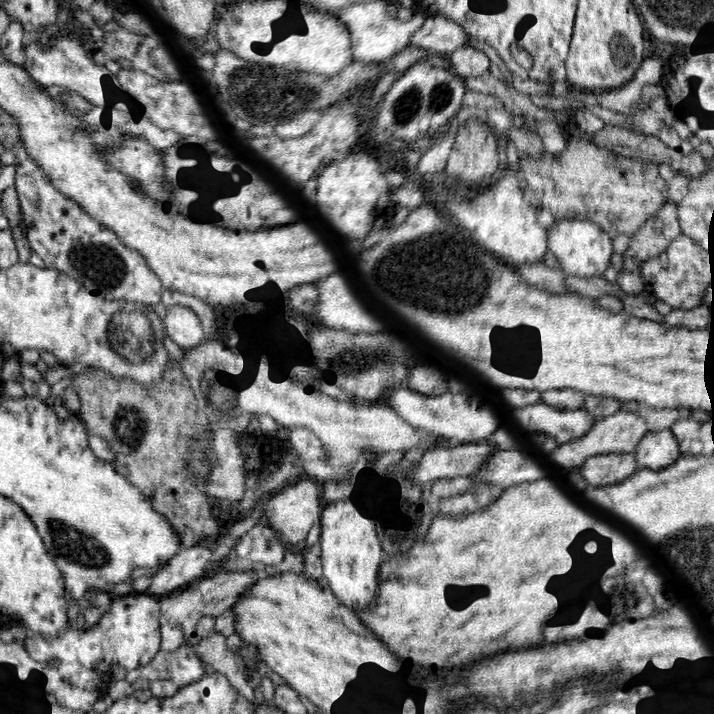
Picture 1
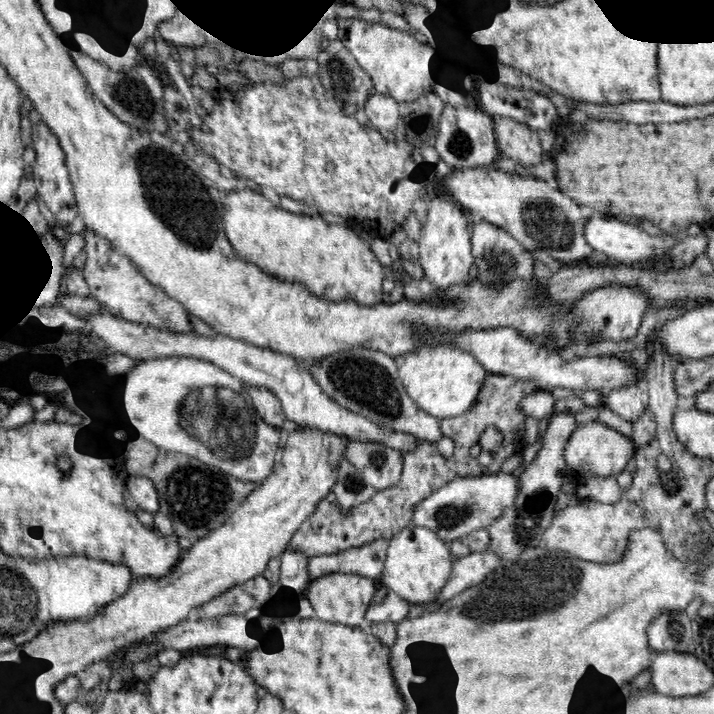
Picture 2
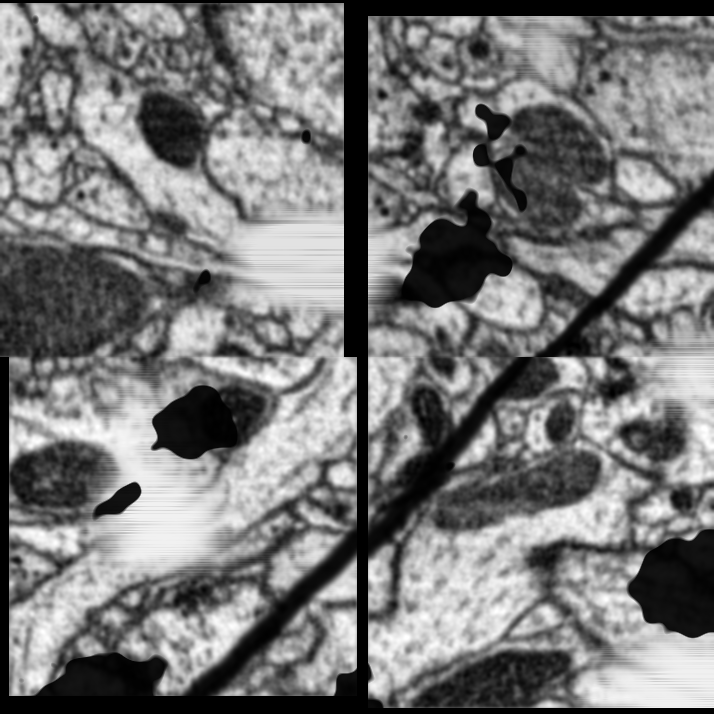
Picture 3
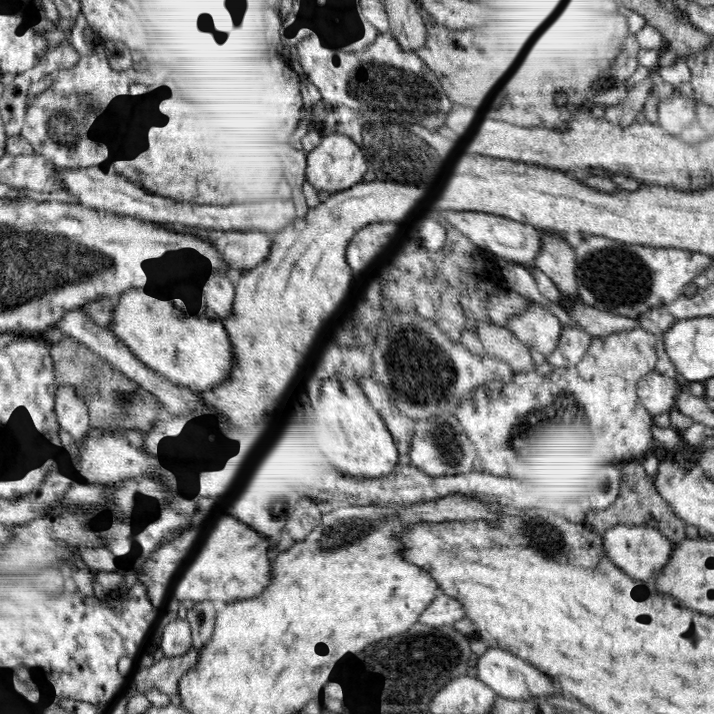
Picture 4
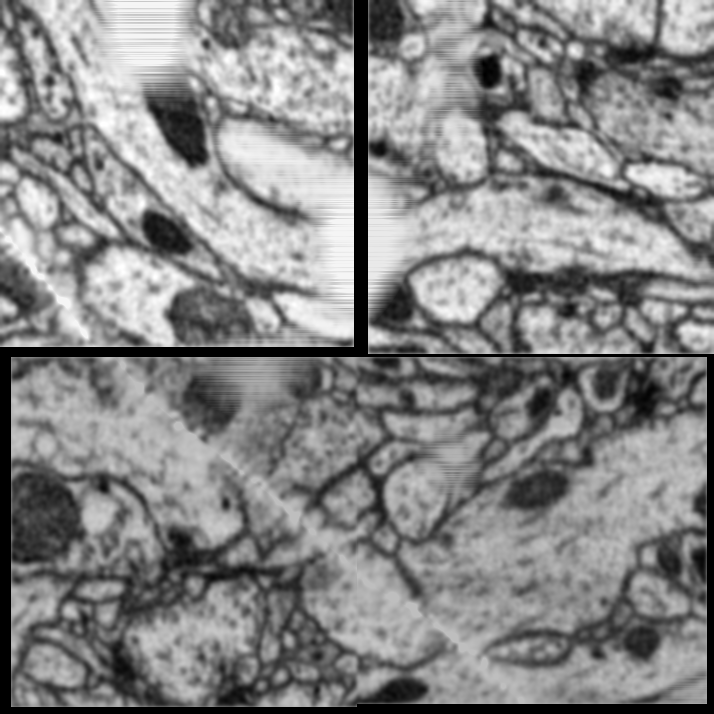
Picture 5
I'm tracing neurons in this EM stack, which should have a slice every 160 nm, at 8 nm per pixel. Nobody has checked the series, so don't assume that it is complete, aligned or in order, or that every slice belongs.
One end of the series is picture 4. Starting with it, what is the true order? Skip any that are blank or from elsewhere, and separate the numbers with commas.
4, 3, 2, 5, 1

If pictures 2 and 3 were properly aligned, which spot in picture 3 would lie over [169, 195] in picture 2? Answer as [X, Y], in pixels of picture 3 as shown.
[164, 126]

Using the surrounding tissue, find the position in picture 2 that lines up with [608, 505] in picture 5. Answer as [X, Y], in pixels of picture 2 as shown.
[627, 591]

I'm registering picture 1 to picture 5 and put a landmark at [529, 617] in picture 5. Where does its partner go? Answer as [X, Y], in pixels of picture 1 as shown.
[450, 682]

